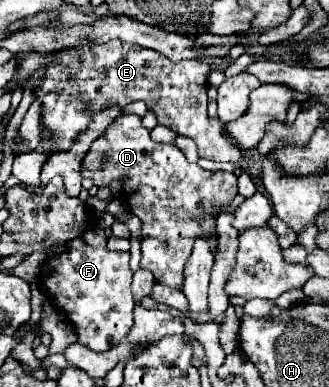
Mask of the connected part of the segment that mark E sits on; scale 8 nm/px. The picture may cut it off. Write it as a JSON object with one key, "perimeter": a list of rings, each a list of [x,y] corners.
{"perimeter":[[[112,39],[104,45],[86,43],[50,55],[28,51],[18,67],[18,83],[26,85],[30,75],[40,67],[44,67],[46,73],[36,97],[42,101],[42,127],[50,129],[54,135],[54,151],[68,149],[72,141],[86,131],[94,113],[104,107],[126,107],[132,101],[144,101],[148,109],[156,113],[160,125],[194,139],[200,157],[230,163],[238,163],[242,157],[242,151],[236,149],[228,135],[224,135],[224,125],[206,115],[206,89],[210,75],[210,65],[206,63],[180,61],[178,65],[172,65],[158,51]]]}

